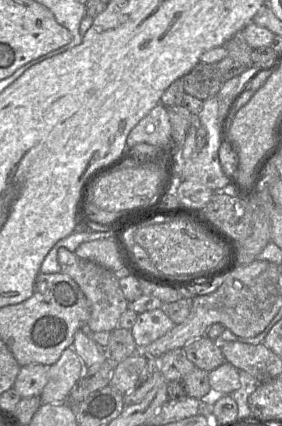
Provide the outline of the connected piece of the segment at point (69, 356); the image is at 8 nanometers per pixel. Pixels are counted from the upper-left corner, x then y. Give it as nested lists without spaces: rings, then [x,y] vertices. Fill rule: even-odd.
[[[72,347],[66,348],[59,359],[49,366],[48,379],[43,388],[41,404],[63,404],[82,376],[82,361]]]

